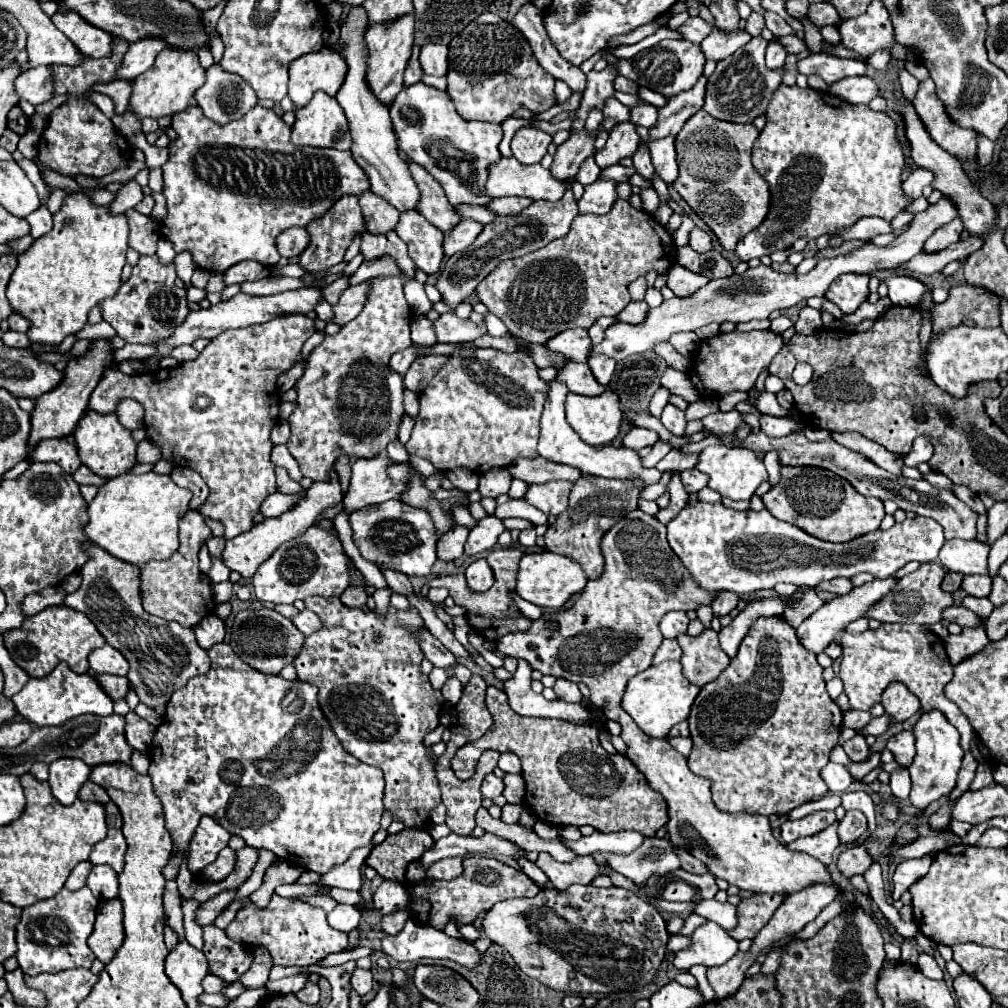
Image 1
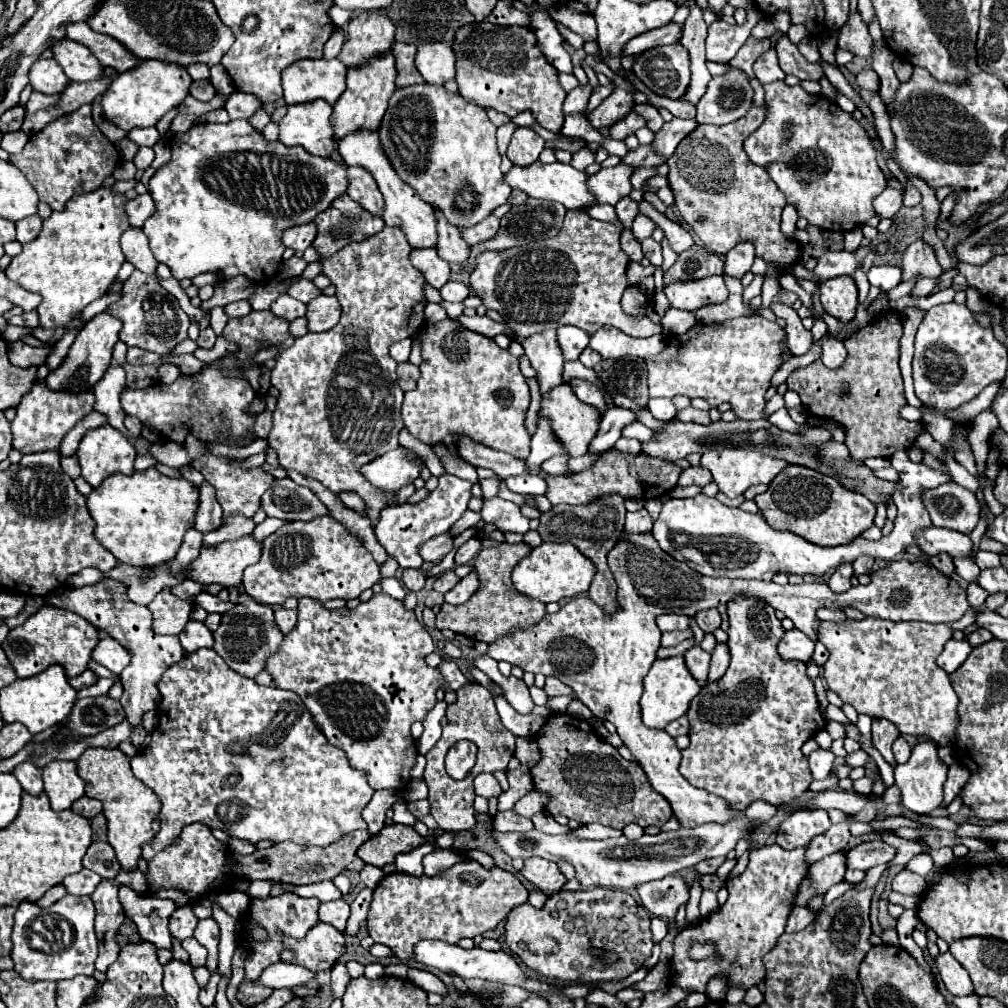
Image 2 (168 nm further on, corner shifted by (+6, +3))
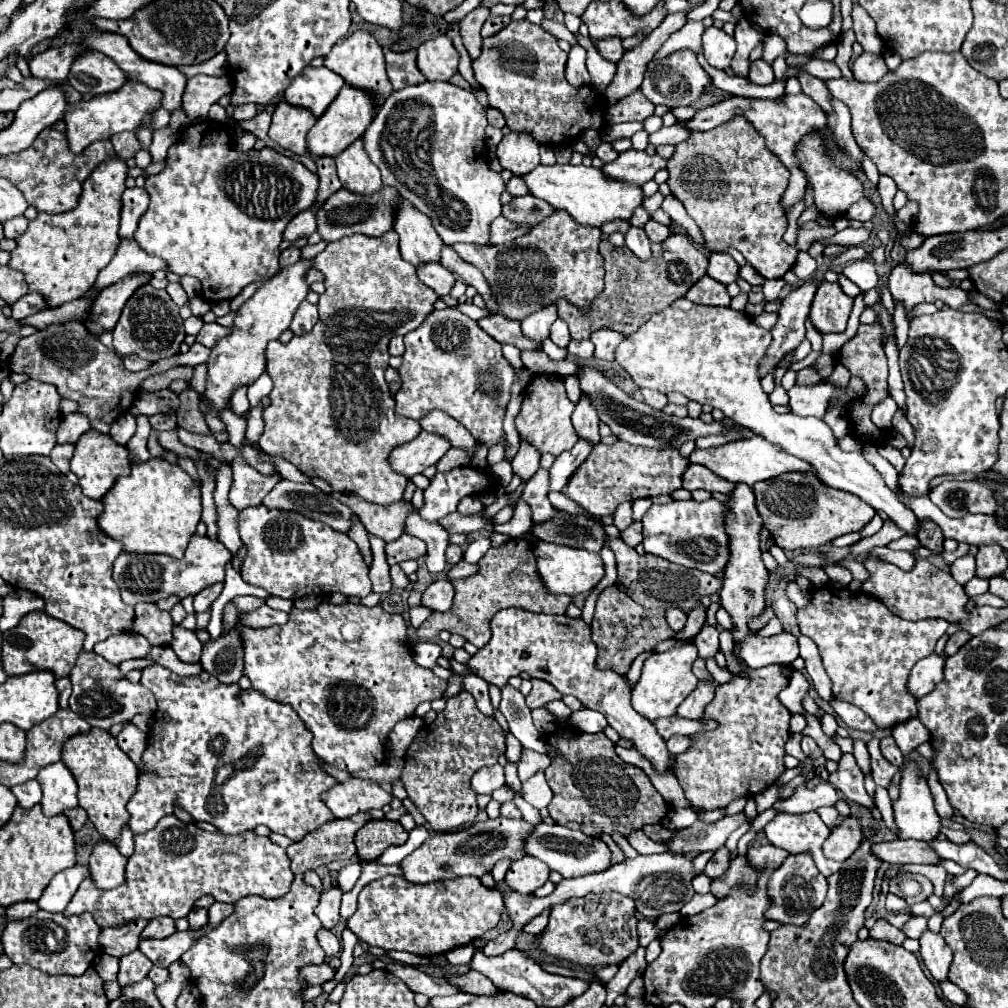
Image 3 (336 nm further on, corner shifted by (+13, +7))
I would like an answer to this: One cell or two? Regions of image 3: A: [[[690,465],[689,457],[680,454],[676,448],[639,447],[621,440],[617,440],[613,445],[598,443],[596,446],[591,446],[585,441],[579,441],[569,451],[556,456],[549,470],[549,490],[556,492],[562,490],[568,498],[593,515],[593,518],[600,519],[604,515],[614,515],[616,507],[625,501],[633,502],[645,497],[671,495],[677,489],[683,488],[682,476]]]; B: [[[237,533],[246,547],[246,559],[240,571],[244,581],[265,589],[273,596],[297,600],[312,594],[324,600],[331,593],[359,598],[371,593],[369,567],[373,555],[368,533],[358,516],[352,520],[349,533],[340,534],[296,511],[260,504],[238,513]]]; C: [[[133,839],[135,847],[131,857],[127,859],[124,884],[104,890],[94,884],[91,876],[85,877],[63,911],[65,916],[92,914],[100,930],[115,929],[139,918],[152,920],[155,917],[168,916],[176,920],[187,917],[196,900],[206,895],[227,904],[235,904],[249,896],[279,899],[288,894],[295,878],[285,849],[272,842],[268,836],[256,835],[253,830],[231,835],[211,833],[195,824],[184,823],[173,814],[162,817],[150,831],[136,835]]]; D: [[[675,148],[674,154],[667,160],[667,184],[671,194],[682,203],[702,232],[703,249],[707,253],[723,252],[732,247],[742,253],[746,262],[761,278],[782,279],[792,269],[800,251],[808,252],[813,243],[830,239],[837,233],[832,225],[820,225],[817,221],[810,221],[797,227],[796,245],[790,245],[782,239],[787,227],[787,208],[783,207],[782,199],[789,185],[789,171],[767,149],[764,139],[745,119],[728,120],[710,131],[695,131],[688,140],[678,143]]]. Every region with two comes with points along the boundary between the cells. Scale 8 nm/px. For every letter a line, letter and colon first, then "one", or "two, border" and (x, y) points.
A: two, border (593, 446), (577, 468), (562, 490)
B: two, border (348, 534), (358, 547), (359, 553), (368, 568)
C: one
D: one

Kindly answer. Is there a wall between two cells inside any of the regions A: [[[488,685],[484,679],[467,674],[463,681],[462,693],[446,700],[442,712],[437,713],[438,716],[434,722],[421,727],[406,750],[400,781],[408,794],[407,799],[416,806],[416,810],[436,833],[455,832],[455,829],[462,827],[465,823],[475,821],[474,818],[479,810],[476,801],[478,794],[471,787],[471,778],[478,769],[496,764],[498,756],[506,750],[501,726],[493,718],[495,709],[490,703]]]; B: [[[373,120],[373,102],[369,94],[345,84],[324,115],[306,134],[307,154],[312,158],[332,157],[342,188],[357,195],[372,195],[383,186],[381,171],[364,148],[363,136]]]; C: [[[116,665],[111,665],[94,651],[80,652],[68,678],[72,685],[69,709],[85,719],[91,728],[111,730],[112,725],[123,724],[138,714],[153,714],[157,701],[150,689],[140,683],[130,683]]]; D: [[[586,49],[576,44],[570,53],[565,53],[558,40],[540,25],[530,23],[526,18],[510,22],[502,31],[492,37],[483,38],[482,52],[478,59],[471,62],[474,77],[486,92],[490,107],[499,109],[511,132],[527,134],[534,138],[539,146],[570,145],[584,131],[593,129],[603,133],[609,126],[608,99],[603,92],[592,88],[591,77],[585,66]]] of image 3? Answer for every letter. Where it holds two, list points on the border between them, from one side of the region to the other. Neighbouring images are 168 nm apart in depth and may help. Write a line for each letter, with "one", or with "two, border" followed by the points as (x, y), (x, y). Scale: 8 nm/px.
A: two, border (463, 690), (465, 689), (472, 696), (475, 701), (475, 707), (481, 713), (492, 718)
B: two, border (362, 137), (356, 138), (332, 157)
C: one
D: two, border (569, 54), (566, 57), (564, 67), (566, 79), (574, 86), (589, 85)

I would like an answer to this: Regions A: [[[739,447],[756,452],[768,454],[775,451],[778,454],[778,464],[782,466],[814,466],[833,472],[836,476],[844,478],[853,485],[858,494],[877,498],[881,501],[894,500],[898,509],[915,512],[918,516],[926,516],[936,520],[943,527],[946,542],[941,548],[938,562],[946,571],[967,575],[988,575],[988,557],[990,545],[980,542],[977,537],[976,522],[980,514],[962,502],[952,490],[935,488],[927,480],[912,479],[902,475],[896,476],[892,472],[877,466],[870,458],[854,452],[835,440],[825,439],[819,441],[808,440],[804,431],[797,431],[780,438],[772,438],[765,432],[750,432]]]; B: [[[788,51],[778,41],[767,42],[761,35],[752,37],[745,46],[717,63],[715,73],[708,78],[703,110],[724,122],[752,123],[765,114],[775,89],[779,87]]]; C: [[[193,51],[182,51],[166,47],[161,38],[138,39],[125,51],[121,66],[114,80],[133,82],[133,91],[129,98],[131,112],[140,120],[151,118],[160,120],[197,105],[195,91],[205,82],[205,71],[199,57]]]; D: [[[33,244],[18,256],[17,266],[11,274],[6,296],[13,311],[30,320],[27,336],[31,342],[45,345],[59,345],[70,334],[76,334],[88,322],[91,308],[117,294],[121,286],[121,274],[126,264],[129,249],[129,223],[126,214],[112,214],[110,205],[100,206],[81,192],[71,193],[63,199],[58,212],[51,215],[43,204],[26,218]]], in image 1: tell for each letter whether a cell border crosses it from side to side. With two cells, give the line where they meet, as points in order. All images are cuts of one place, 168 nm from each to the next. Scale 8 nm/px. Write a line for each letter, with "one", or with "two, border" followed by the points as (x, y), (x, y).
A: two, border (975, 539), (952, 538), (946, 541)
B: two, border (768, 42), (765, 48), (764, 63), (770, 69), (783, 69)
C: two, border (165, 46), (154, 58), (153, 63), (131, 80)
D: two, border (52, 215), (51, 228), (34, 240)

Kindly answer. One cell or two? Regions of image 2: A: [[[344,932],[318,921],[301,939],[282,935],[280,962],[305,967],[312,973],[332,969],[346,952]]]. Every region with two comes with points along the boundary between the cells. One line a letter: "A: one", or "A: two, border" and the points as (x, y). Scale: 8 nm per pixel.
A: one

